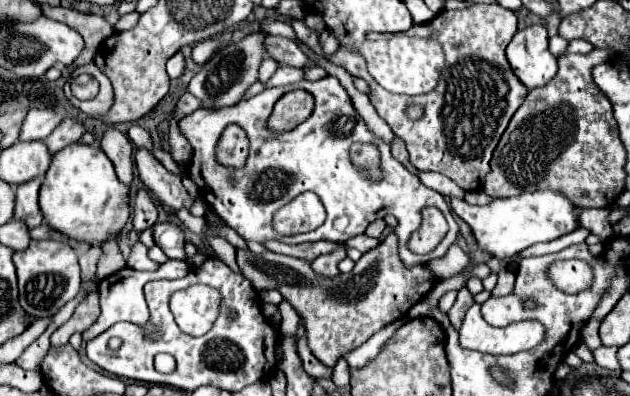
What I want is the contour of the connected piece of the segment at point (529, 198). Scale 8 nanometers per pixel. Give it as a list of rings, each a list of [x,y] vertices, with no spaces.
[[[534,191],[508,199],[492,199],[492,203],[482,207],[468,205],[464,199],[454,197],[450,199],[450,205],[454,213],[470,225],[480,251],[496,259],[510,259],[534,243],[558,239],[578,227],[576,207],[564,195],[554,191]]]

